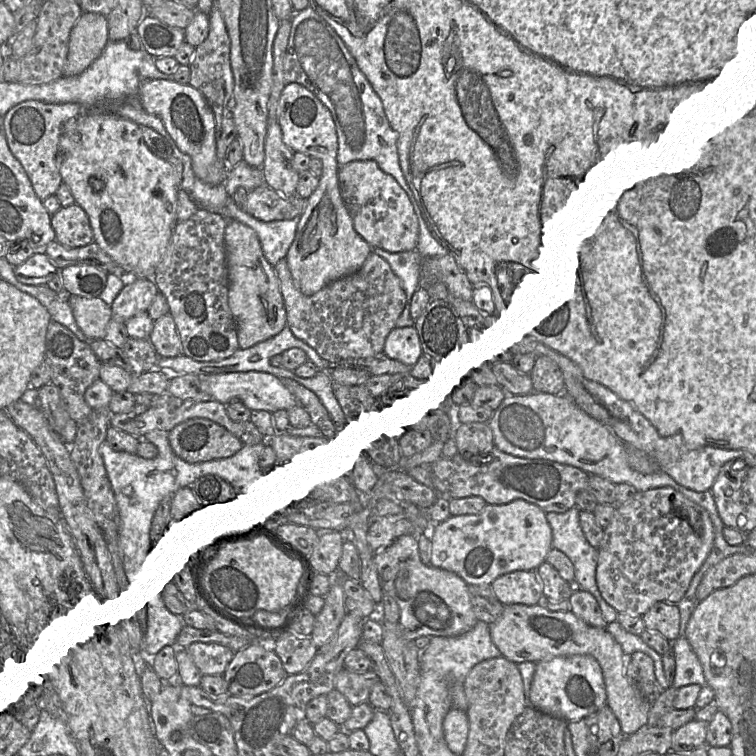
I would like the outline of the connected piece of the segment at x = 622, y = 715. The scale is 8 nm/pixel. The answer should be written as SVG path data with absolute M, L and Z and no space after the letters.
M512 604L504 607L500 617L488 624L493 643L499 649L502 656L514 663L535 662L557 657L572 655L590 655L594 657L601 666L607 696L607 705L620 723L624 736L629 736L648 723L649 702L640 692L635 681L631 680L625 673L625 662L631 656L626 656L619 643L607 631L606 628L597 628L588 625L578 618L572 611L550 611L547 608L536 605Z

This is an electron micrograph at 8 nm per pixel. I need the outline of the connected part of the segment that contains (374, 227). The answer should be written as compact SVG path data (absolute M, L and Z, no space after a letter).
M373 160L352 161L340 167L338 183L341 198L355 231L373 249L400 253L417 249L419 224L412 203L399 183L384 173Z

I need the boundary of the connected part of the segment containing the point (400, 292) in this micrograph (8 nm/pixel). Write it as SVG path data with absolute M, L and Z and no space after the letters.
M373 253L362 272L352 278L338 280L312 296L301 291L292 277L286 258L281 259L274 269L280 282L290 329L298 339L312 347L333 370L355 372L368 365L389 362L387 340L391 332L398 328L397 320L406 307L407 298L400 279L385 260Z

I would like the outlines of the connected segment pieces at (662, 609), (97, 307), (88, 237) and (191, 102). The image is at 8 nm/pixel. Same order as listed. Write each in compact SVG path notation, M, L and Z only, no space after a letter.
M657 602L643 616L645 628L650 632L658 632L672 642L679 636L680 612L677 603Z
M69 297L73 316L82 332L92 340L103 340L106 329L114 317L112 309L101 298Z
M77 203L67 207L62 206L51 216L51 225L56 240L65 247L84 247L94 241L89 217Z
M146 79L140 84L138 98L146 112L162 120L178 148L191 157L196 177L210 185L223 184L229 167L217 157L214 113L203 94L190 84L183 85L166 79Z

